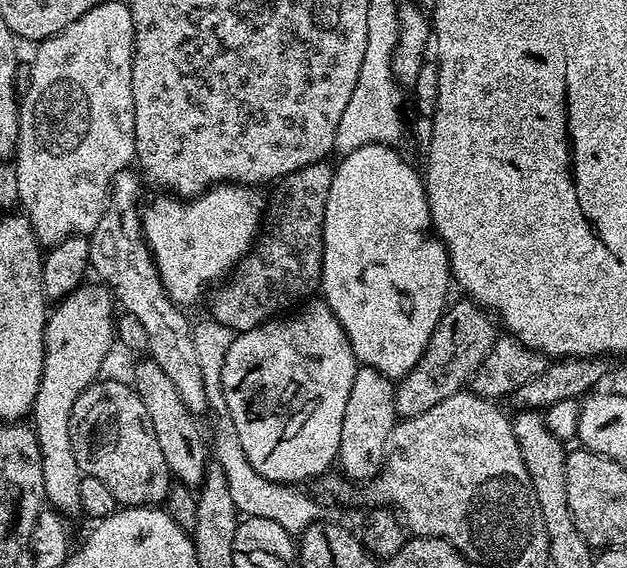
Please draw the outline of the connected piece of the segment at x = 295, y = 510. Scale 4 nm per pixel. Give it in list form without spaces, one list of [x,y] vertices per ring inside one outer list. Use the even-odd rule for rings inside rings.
[[[224,423],[217,429],[217,434],[211,437],[211,453],[215,458],[215,464],[227,475],[227,491],[231,491],[231,500],[235,502],[238,514],[245,517],[258,517],[259,519],[272,519],[274,523],[279,523],[291,534],[299,535],[311,523],[322,520],[323,513],[317,506],[317,501],[313,497],[308,497],[305,493],[300,493],[300,488],[290,485],[278,485],[276,481],[263,479],[247,463],[247,455],[243,455],[239,435],[231,423]]]

